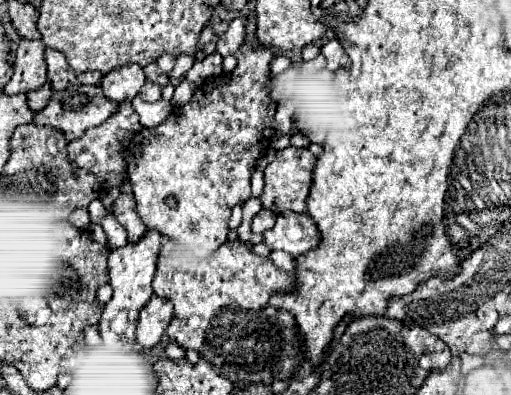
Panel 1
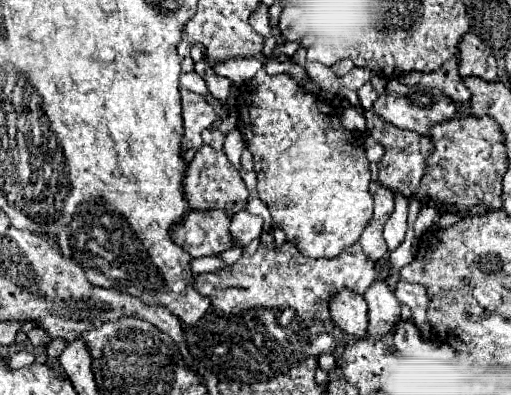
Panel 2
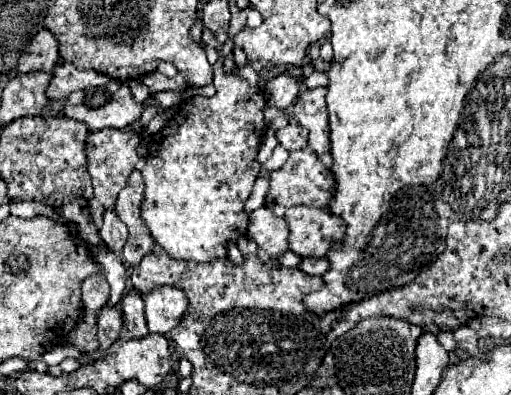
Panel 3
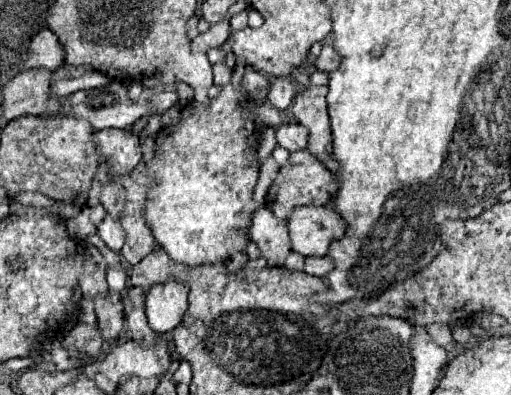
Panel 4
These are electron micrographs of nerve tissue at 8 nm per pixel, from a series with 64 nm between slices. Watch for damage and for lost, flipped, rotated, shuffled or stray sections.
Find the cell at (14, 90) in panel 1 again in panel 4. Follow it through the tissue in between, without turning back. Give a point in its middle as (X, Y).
(45, 51)

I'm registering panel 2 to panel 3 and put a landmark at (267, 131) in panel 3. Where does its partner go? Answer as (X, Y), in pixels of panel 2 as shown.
(243, 131)

